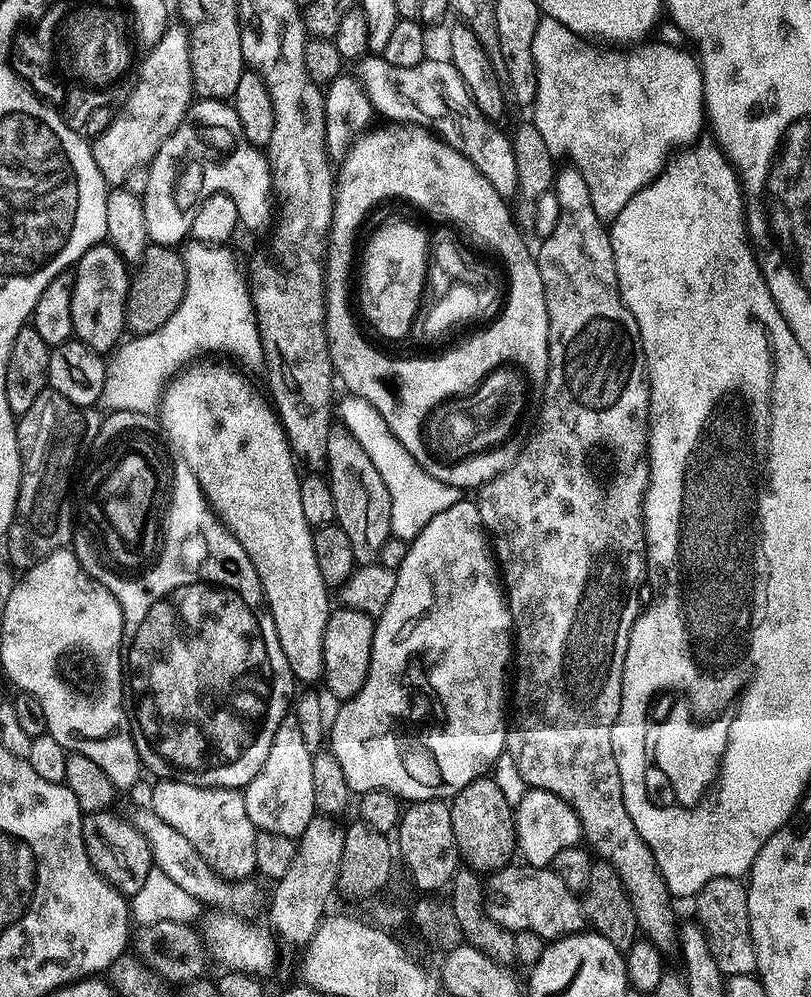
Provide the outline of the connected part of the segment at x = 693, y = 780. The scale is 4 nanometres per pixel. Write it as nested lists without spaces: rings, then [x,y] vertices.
[[[682,703],[672,712],[671,721],[660,728],[656,741],[656,756],[660,756],[660,768],[672,776],[672,784],[676,784],[676,796],[684,802],[699,805],[708,796],[719,775],[711,762],[714,754],[719,754],[724,747],[725,723],[711,719],[711,728],[695,730],[690,727],[686,703]]]

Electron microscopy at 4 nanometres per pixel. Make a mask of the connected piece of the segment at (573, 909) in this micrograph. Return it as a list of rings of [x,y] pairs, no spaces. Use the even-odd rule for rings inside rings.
[[[505,866],[491,873],[490,896],[496,899],[494,915],[511,932],[534,931],[545,942],[585,931],[586,909],[581,897],[551,867]]]

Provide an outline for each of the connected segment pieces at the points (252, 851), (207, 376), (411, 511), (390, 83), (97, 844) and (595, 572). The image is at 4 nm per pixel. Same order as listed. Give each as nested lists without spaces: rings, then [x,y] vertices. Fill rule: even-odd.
[[[160,778],[155,781],[157,784],[152,788],[152,801],[150,807],[152,811],[162,818],[178,834],[190,838],[195,846],[209,863],[221,876],[229,878],[248,878],[251,872],[257,871],[256,867],[256,837],[258,829],[256,824],[246,812],[246,802],[244,801],[243,791],[234,788],[203,788],[197,784],[187,784],[183,778]]]
[[[212,368],[209,372],[194,373],[189,380],[179,380],[165,389],[158,406],[161,429],[178,449],[183,463],[192,467],[213,509],[254,562],[264,587],[264,599],[278,630],[278,642],[282,642],[282,654],[286,654],[293,676],[301,685],[315,685],[312,683],[324,675],[324,635],[330,615],[330,589],[318,570],[318,558],[314,558],[314,530],[306,522],[306,514],[302,514],[302,476],[296,473],[298,460],[288,443],[284,425],[275,407],[265,397],[264,401],[258,393],[252,392],[251,386],[228,368]]]
[[[345,395],[345,400],[338,404],[338,420],[341,425],[352,435],[370,454],[370,462],[382,474],[382,482],[386,482],[386,490],[390,490],[390,506],[392,507],[392,535],[411,542],[422,530],[426,530],[427,524],[442,510],[450,510],[462,498],[461,489],[450,486],[446,482],[438,482],[431,471],[417,457],[412,456],[398,438],[386,426],[382,414],[366,402],[361,396]]]
[[[369,54],[359,61],[358,79],[372,102],[373,109],[385,116],[385,121],[401,124],[419,124],[436,133],[454,150],[458,150],[476,167],[505,198],[517,195],[518,166],[514,162],[513,141],[509,133],[487,120],[462,82],[462,74],[447,58],[425,58],[418,66],[390,66],[383,55]]]
[[[109,810],[107,812],[89,812],[84,816],[84,845],[88,850],[92,864],[100,871],[101,876],[119,888],[125,897],[130,898],[135,892],[142,890],[142,885],[145,884],[146,878],[154,866],[152,850],[148,845],[147,838],[131,819],[123,820],[122,817],[115,816],[114,813],[115,811]]]
[[[561,167],[556,173],[554,191],[560,211],[558,226],[554,226],[550,235],[539,241],[540,252],[538,248],[535,253],[538,274],[542,274],[542,286],[546,294],[548,311],[548,378],[542,388],[544,405],[540,408],[540,429],[528,436],[527,446],[522,450],[522,454],[514,457],[508,469],[492,477],[478,492],[480,517],[484,523],[484,532],[490,537],[499,571],[502,573],[502,587],[508,598],[508,609],[512,615],[514,629],[514,704],[516,700],[514,755],[516,764],[520,767],[520,776],[528,788],[541,788],[558,794],[558,798],[562,798],[575,809],[580,818],[583,839],[589,840],[587,843],[591,845],[601,861],[609,862],[615,868],[624,882],[624,888],[632,897],[639,931],[657,942],[664,942],[672,932],[672,908],[668,905],[670,893],[664,875],[660,873],[654,862],[654,854],[650,846],[642,842],[638,830],[634,830],[634,821],[626,810],[626,802],[622,798],[622,782],[618,778],[618,766],[612,745],[614,722],[618,718],[618,710],[622,702],[622,670],[626,662],[626,646],[630,642],[630,630],[642,611],[640,583],[644,580],[644,572],[646,576],[644,496],[648,493],[650,477],[648,363],[644,360],[638,322],[634,322],[634,314],[630,314],[630,310],[620,297],[609,229],[605,221],[600,220],[598,214],[594,214],[594,206],[590,202],[590,186],[586,186],[586,178],[582,178],[577,168]]]

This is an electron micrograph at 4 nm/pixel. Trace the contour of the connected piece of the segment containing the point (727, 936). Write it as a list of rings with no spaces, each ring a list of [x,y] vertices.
[[[734,876],[714,878],[698,893],[700,912],[712,953],[725,977],[750,976],[756,972],[756,946],[752,940],[751,914],[748,904],[748,885]]]

